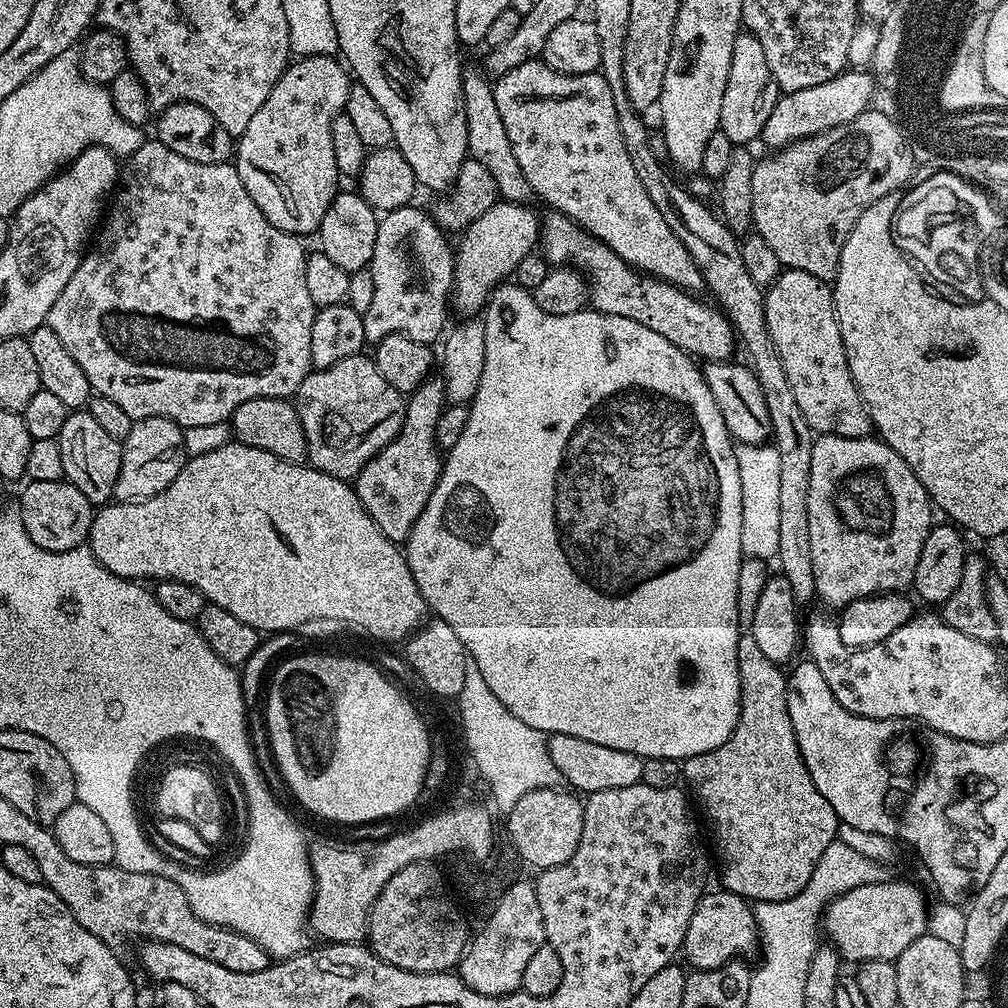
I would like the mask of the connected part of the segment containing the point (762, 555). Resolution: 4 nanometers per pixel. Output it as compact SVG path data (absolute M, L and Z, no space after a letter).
M768 442L740 444L736 457L742 478L742 550L745 557L768 562L778 550L778 450Z

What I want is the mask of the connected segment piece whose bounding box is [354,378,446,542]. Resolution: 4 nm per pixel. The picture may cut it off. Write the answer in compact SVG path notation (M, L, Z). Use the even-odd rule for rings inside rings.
M429 378L407 397L402 430L355 478L354 487L362 506L374 518L386 538L407 541L418 514L426 506L440 477L442 449L436 442L436 427L446 407L444 381Z

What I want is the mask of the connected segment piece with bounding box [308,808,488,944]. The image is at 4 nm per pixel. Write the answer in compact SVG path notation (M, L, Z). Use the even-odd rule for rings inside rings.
M464 808L464 812L451 812L447 815L432 814L429 820L408 828L405 832L396 832L389 840L360 840L355 844L352 840L320 840L313 843L308 850L308 861L312 867L314 891L312 894L312 911L310 928L324 942L333 944L358 944L368 935L368 911L374 906L378 894L382 894L382 886L398 874L398 870L410 866L424 856L440 858L441 852L450 850L467 850L476 852L476 856L484 856L488 852L488 816L484 812L476 812L476 808Z

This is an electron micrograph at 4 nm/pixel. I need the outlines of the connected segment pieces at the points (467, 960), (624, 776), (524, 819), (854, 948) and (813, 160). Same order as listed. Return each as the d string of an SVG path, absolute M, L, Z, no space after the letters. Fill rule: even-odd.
M520 879L504 891L496 902L484 927L471 937L468 951L460 959L458 975L478 994L505 996L511 992L521 991L520 983L526 965L538 946L546 943L542 909L538 906L538 894L535 883Z
M557 732L548 736L548 749L554 766L558 766L561 781L577 793L619 790L622 786L634 786L642 781L645 757L630 754L630 750L614 750L610 746L598 746L598 742L586 742L586 738L574 738L574 734Z
M560 786L535 788L530 790L530 794L518 798L512 811L508 813L508 822L510 838L518 848L521 861L529 869L532 867L535 870L562 866L562 862L569 860L574 850L578 850L583 817L584 805L581 797Z
M889 878L877 884L867 884L858 886L846 894L842 894L833 900L824 910L822 917L823 935L828 935L827 943L840 953L845 961L856 960L863 962L866 960L891 960L895 962L919 936L928 932L928 914L930 904L924 901L924 896L912 884L907 884L904 880Z
M884 110L863 112L842 126L834 126L817 136L797 138L794 143L768 154L765 160L757 159L752 207L754 232L766 238L785 269L806 270L806 274L814 274L819 280L835 281L842 246L846 238L850 238L858 218L862 218L874 202L899 193L913 179L914 161L910 148L904 145L896 128L888 123L888 115Z

